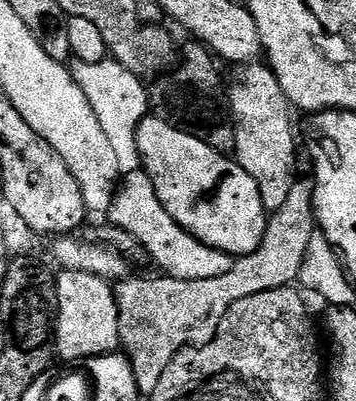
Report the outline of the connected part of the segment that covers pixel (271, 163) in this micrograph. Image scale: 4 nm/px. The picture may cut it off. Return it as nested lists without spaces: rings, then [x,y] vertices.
[[[247,64],[235,87],[230,87],[231,114],[235,118],[233,157],[253,180],[257,180],[263,207],[269,212],[281,208],[292,191],[295,173],[295,130],[291,127],[293,107],[287,101],[277,76],[266,64]]]

